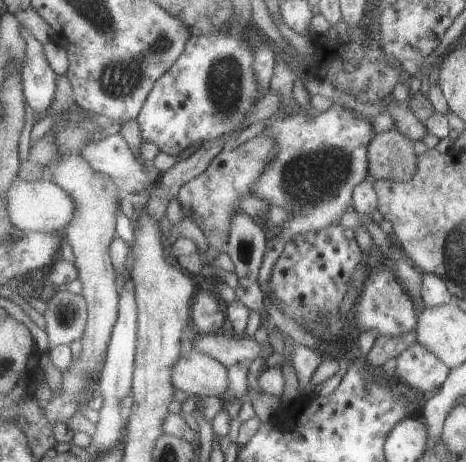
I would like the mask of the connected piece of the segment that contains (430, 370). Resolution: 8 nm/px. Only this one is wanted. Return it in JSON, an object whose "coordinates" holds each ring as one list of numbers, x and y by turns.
{"coordinates":[[415,342,396,356,394,379,422,394,439,388,449,371,436,356]]}

